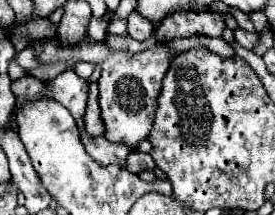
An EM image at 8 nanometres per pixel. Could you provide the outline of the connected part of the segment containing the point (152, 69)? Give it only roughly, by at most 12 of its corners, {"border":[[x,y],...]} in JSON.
{"border":[[86,37],[72,49],[36,41],[42,65],[90,57],[102,67],[104,137],[130,145],[148,139],[164,47],[110,53]]}

